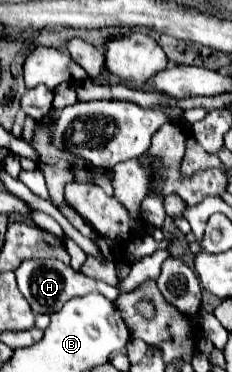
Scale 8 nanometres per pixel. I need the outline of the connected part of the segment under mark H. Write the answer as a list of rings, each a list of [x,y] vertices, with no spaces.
[[[26,260],[16,270],[16,280],[18,280],[20,292],[30,302],[30,306],[36,314],[54,314],[68,300],[72,300],[76,296],[86,296],[90,292],[100,292],[102,296],[106,296],[112,302],[118,296],[118,290],[114,286],[110,286],[106,282],[100,282],[100,280],[94,280],[94,278],[88,278],[86,274],[74,272],[70,266],[62,264],[60,260]]]

